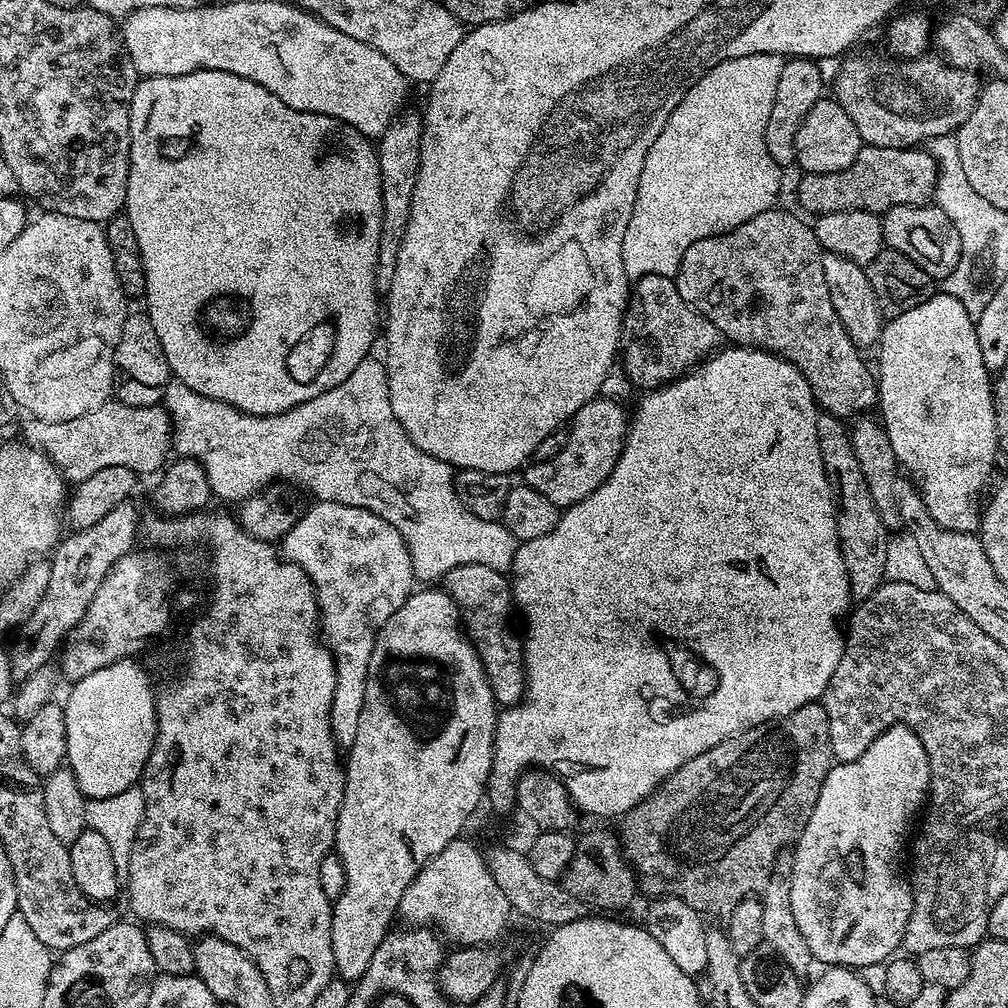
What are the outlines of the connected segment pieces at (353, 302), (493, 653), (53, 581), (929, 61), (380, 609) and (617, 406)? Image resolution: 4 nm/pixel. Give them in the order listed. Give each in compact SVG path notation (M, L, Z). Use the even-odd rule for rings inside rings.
M203 68L201 72L191 72L181 76L149 76L137 83L134 90L134 98L132 99L132 109L130 110L130 170L128 171L124 207L130 226L134 226L134 234L138 237L138 250L142 254L142 262L146 270L146 290L142 297L143 303L148 303L146 314L154 326L154 331L158 334L158 342L162 342L162 350L166 354L166 362L168 367L172 369L172 375L175 379L182 381L187 388L202 394L206 398L221 400L243 412L249 412L255 416L273 416L274 414L282 414L302 402L310 402L310 398L318 398L318 394L322 394L326 390L334 390L334 386L346 382L346 378L350 378L350 374L354 374L358 362L365 360L373 351L372 343L375 340L377 343L378 333L382 328L382 304L381 301L380 304L376 301L376 272L378 273L378 265L380 263L378 242L382 234L382 214L384 211L382 210L382 186L380 185L380 167L378 166L376 150L377 145L369 137L364 136L358 130L354 130L354 126L350 126L338 118L330 118L326 114L294 110L290 106L286 106L286 102L282 102L270 90L266 90L266 86L258 86L258 82L254 82L250 78L238 78L238 74ZM328 321L331 321L334 325L334 346L332 347L332 353L328 356L326 366L322 366L320 373L310 382L305 384L294 382L294 378L290 378L286 366L286 358L290 354L290 350L294 350L296 343L307 332L314 330L314 326Z
M467 564L450 570L442 580L443 591L456 602L463 613L470 643L480 656L484 672L492 683L496 703L511 706L524 699L526 677L524 674L524 641L521 633L512 625L514 601L509 577L502 572L490 570L490 566Z
M131 499L122 502L122 506L110 510L110 514L96 525L73 531L73 536L65 535L56 545L50 556L50 586L46 586L42 602L34 606L34 614L20 625L15 633L16 645L10 648L12 675L17 681L23 682L30 674L53 663L70 633L78 622L82 622L90 602L94 602L94 594L98 594L102 580L110 574L114 562L133 551L136 531L142 528L140 512L134 504Z
M884 54L851 56L841 63L840 72L834 81L834 98L842 106L842 110L850 114L850 122L858 126L861 141L874 148L920 146L923 145L923 140L931 142L939 136L953 135L962 126L962 122L970 118L976 100L980 97L982 80L977 73L967 72L965 68L954 68L932 54L925 54L917 60L889 58Z
M325 500L313 505L313 508L297 515L296 523L283 536L282 555L285 560L290 560L306 570L316 591L322 639L336 660L336 689L330 710L330 722L337 745L347 750L352 747L354 734L358 734L358 714L362 714L362 702L366 698L366 678L370 670L370 654L374 654L374 642L382 626L386 626L390 614L394 614L394 610L398 610L398 606L402 606L402 602L406 602L406 598L412 595L417 578L410 550L402 534L398 534L398 530L394 530L390 522L358 506L346 506Z
M597 398L586 402L586 406L579 408L570 421L570 427L567 429L568 441L564 449L558 454L554 454L554 458L529 463L522 472L523 483L538 490L538 494L543 494L545 498L550 498L550 502L554 502L556 507L561 510L582 502L582 498L590 498L590 494L594 494L594 490L598 490L598 486L602 486L602 482L606 482L606 478L610 478L624 449L630 423L629 413L624 413L624 407L625 405L621 401L607 398Z

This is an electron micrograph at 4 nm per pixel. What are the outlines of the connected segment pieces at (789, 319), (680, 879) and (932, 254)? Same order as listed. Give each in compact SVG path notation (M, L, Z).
M777 206L766 210L762 214L754 214L754 218L750 218L750 222L742 222L730 232L725 232L719 236L707 236L698 242L694 242L694 246L690 246L690 250L686 250L686 254L682 254L682 262L680 269L676 271L675 281L678 286L678 294L682 294L682 298L688 304L691 304L697 312L701 312L706 318L710 318L710 322L714 322L714 326L718 326L721 337L728 336L733 345L747 346L750 348L763 348L765 352L772 352L775 356L780 356L783 360L789 360L799 372L804 374L806 382L812 391L812 399L823 411L841 418L856 418L864 412L868 407L875 405L878 400L878 380L868 369L868 364L863 360L861 349L856 347L855 342L846 334L846 330L842 326L842 322L838 318L838 314L834 310L834 302L830 302L830 290L826 290L826 274L822 270L822 258L824 257L824 249L820 247L818 238L816 237L815 227L811 223L808 224L803 220L803 215L795 216L792 212L787 212L783 206Z
M823 703L807 704L790 714L779 717L777 720L767 720L764 724L754 726L745 732L739 732L736 736L726 738L718 742L710 750L698 754L698 758L690 758L668 780L665 780L655 792L638 806L634 806L629 812L625 812L619 821L618 840L622 845L622 851L628 857L632 871L638 877L639 887L648 895L648 898L663 898L674 895L679 900L685 900L694 910L698 910L705 917L720 916L726 918L742 901L763 893L766 882L770 882L772 871L776 865L776 859L785 851L784 848L793 843L799 837L800 831L806 826L810 814L816 809L818 794L822 790L822 782L826 782L826 774L832 768L834 757L830 746L830 734L828 733L828 719Z
M935 203L894 206L883 213L882 223L885 245L898 250L898 254L906 254L906 258L926 270L933 281L943 281L945 276L952 273L954 266L958 266L958 258L962 254L962 238L958 238L954 222L950 222L950 218L946 218L946 214Z

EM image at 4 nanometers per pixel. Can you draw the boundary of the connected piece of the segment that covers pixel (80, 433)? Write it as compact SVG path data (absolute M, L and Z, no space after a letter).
M112 398L108 403L98 406L98 410L82 414L82 418L70 418L70 422L28 418L23 424L23 443L45 452L68 482L90 478L90 474L103 470L105 466L126 466L137 474L159 473L169 459L168 451L171 453L174 448L172 417L168 415L167 408L155 404L130 406Z

